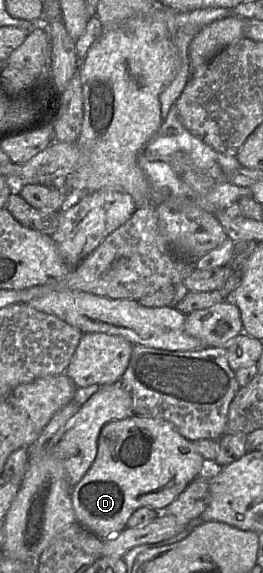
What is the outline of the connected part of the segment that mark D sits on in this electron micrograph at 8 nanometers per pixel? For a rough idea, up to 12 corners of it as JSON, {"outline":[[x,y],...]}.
{"outline":[[169,421],[100,431],[72,486],[101,539],[140,507],[166,512],[206,461]]}

